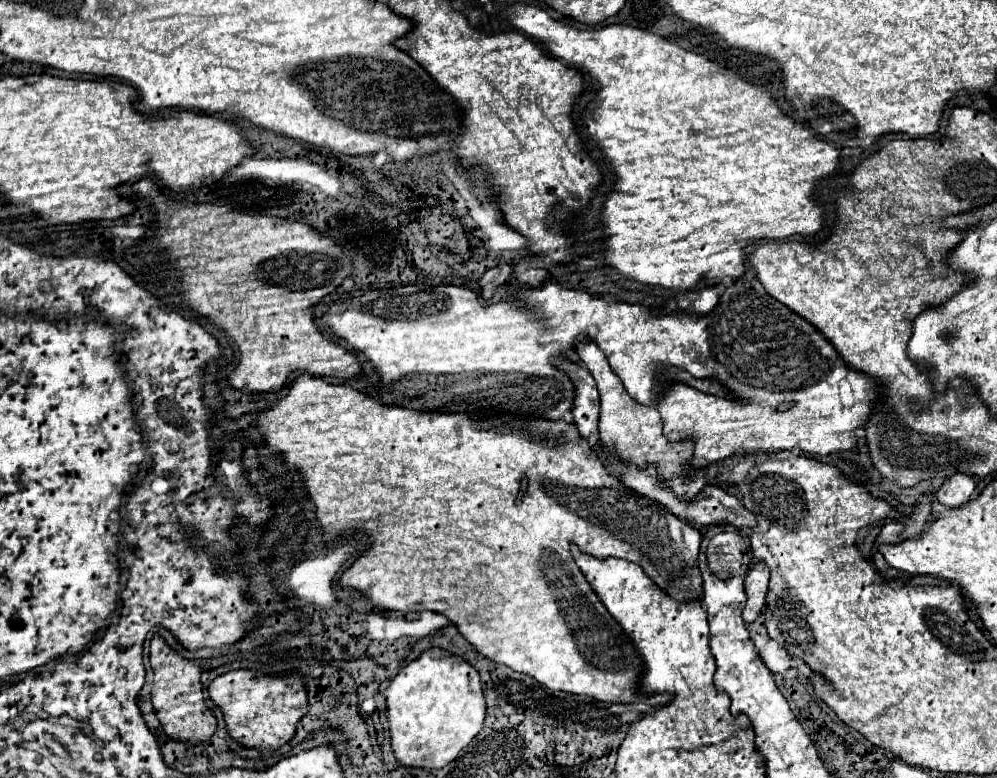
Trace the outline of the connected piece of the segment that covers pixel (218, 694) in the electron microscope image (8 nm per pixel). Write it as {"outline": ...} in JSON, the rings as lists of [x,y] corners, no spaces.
{"outline":[[[229,670],[209,684],[211,700],[221,708],[227,730],[241,746],[277,750],[295,734],[297,722],[307,714],[307,688],[299,672],[283,676],[259,674],[257,670]]]}

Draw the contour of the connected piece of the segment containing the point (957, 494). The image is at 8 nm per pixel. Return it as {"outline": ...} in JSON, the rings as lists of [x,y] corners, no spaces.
{"outline":[[[955,472],[937,490],[937,500],[943,506],[955,506],[957,508],[957,506],[971,500],[971,496],[975,494],[975,488],[977,488],[977,484],[975,484],[975,478],[971,474]]]}

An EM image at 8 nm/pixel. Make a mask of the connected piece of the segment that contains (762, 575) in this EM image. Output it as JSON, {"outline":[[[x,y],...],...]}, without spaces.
{"outline":[[[757,562],[745,576],[745,593],[747,595],[746,605],[742,612],[743,620],[751,623],[763,608],[765,592],[769,582],[769,568],[763,562]]]}

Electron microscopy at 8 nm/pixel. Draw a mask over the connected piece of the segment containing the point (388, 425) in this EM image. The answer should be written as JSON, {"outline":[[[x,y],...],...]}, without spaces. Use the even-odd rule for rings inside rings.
{"outline":[[[311,374],[297,376],[285,398],[277,400],[271,408],[257,412],[255,428],[263,436],[265,448],[273,450],[275,456],[283,462],[285,468],[295,470],[307,490],[307,498],[311,506],[315,508],[315,520],[321,524],[323,532],[323,544],[333,542],[335,538],[341,538],[351,532],[363,532],[369,538],[369,548],[355,558],[355,562],[343,572],[339,578],[339,588],[349,588],[361,592],[373,606],[383,610],[401,610],[401,612],[421,612],[431,610],[439,612],[445,618],[449,618],[457,630],[463,634],[467,642],[471,642],[477,652],[493,662],[505,664],[517,672],[533,676],[537,682],[545,684],[551,690],[563,690],[571,694],[585,694],[603,702],[647,702],[651,706],[659,706],[669,702],[665,694],[645,698],[637,692],[637,680],[641,674],[641,658],[637,656],[631,640],[625,634],[619,634],[619,624],[611,618],[607,608],[601,604],[597,594],[589,588],[585,576],[577,568],[569,542],[575,542],[583,552],[589,552],[597,558],[605,556],[617,556],[631,560],[639,564],[651,580],[661,586],[669,596],[675,600],[693,600],[699,598],[699,570],[697,570],[697,554],[701,544],[701,534],[687,522],[679,520],[675,514],[671,514],[663,504],[659,504],[653,498],[641,496],[639,492],[633,492],[631,488],[625,488],[615,476],[607,474],[605,466],[601,464],[597,452],[591,448],[587,440],[583,440],[577,432],[577,428],[565,420],[541,420],[541,418],[517,418],[517,416],[505,416],[505,414],[487,414],[487,418],[467,418],[465,414],[439,414],[439,412],[417,412],[407,408],[393,408],[383,406],[365,394],[353,390],[351,386],[343,384],[327,384],[321,378],[315,378]],[[521,476],[527,476],[529,488],[525,494],[525,500],[521,504],[515,504],[515,496],[519,492],[519,480]]]}

